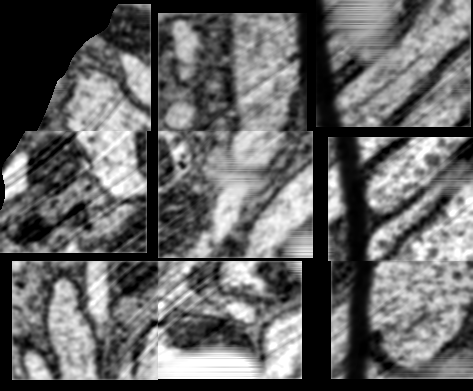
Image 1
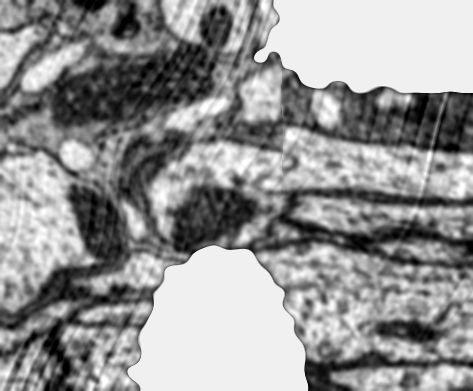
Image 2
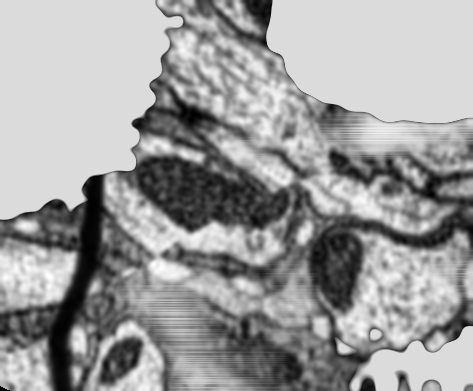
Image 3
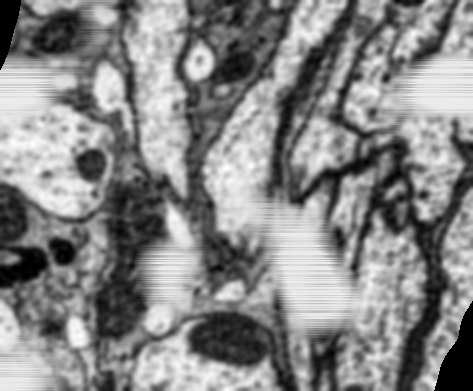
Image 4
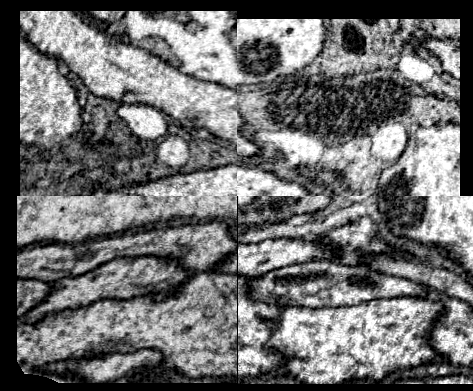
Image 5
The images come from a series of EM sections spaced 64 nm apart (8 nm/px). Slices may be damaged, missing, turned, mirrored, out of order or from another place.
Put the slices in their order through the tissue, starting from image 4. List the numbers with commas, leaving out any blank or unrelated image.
4, 5, 2, 1, 3

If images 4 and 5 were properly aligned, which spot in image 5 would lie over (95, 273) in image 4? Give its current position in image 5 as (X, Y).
(365, 75)

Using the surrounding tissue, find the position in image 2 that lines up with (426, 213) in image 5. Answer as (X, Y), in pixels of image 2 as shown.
(86, 250)

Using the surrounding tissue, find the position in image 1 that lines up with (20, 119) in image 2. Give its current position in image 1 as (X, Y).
(121, 331)

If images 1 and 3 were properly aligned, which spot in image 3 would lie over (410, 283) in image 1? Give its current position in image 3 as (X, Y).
(228, 82)

